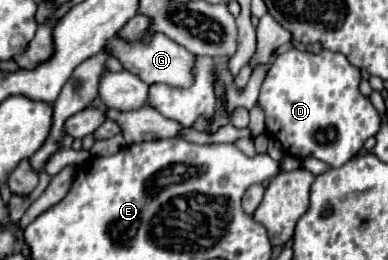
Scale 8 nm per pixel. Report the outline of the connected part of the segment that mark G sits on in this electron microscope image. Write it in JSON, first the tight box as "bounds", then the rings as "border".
{"bounds":[104,34,194,88],"border":[[[118,34],[114,38],[110,38],[104,46],[104,50],[110,56],[116,56],[122,64],[124,70],[136,74],[138,78],[142,78],[146,84],[156,84],[156,82],[164,82],[168,86],[176,86],[176,88],[186,88],[192,82],[192,66],[194,66],[194,54],[190,54],[186,48],[178,46],[174,40],[166,38],[164,34],[152,34],[148,42],[142,40],[134,40],[128,42],[124,38],[120,38]]]}

